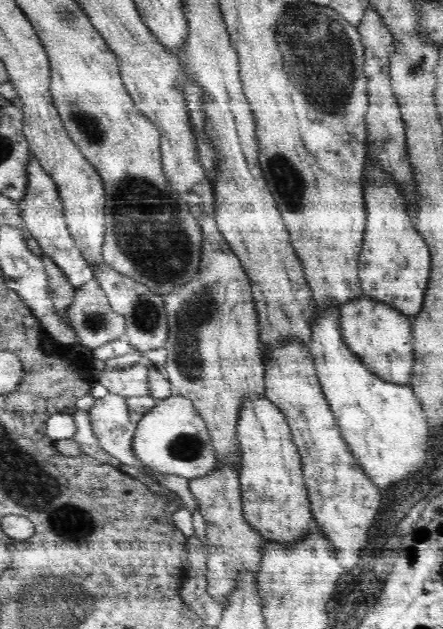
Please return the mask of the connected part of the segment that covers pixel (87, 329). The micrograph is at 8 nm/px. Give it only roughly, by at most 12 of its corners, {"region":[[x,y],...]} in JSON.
{"region":[[101,284],[74,288],[66,319],[78,343],[98,348],[126,332]]}

